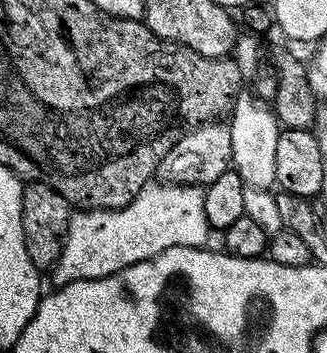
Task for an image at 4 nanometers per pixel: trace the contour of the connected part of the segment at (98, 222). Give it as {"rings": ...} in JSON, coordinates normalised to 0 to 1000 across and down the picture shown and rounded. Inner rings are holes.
{"rings":[[[465,513],[394,581],[355,598],[232,595],[205,632],[205,669],[162,776],[168,802],[333,785],[410,745],[462,734],[505,705],[621,700],[636,654],[618,530]]]}

